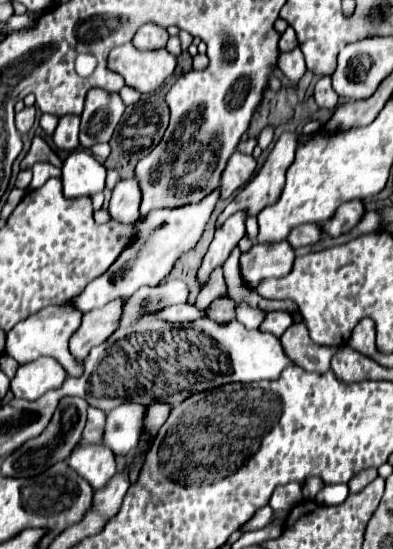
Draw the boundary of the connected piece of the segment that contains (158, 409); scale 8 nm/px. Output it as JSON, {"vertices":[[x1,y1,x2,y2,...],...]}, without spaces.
{"vertices":[[154,402,153,406,149,406,149,418,145,418,145,430,149,432,151,438,157,436,159,428,169,418,169,412,171,412,171,406,167,403]]}

